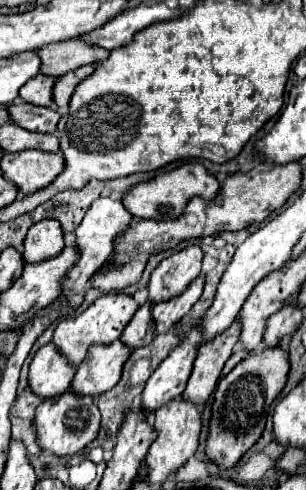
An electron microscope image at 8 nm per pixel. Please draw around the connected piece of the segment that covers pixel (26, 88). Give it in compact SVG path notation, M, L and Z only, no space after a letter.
M38 74L20 88L20 98L28 104L50 106L52 104L52 84L54 84L54 78Z

